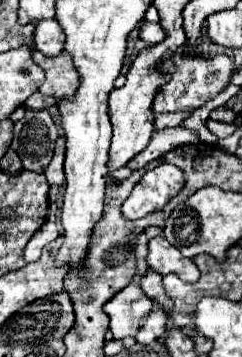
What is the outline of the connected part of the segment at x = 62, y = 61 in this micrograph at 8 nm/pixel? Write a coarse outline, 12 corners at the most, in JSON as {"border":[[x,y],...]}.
{"border":[[69,54],[31,56],[47,74],[41,94],[63,98],[75,92],[79,76]]}

